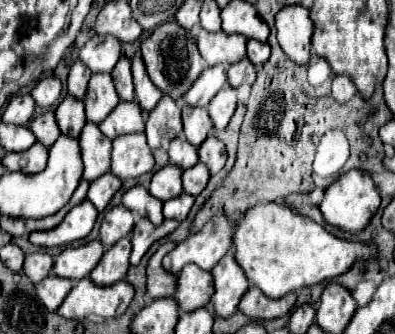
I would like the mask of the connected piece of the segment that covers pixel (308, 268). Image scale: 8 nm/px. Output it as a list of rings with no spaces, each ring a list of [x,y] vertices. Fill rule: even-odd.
[[[262,203],[248,209],[236,227],[234,251],[248,281],[272,299],[284,297],[302,287],[330,281],[346,273],[356,261],[378,257],[378,247],[374,243],[340,239],[284,203]]]

